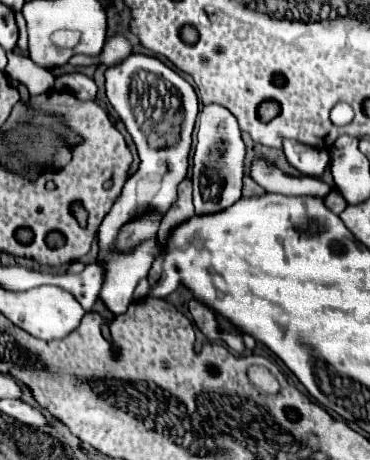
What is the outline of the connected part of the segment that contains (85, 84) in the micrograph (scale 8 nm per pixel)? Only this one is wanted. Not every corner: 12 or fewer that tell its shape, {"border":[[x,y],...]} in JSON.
{"border":[[82,73],[56,79],[56,89],[72,91],[78,99],[94,100],[97,85]]}

